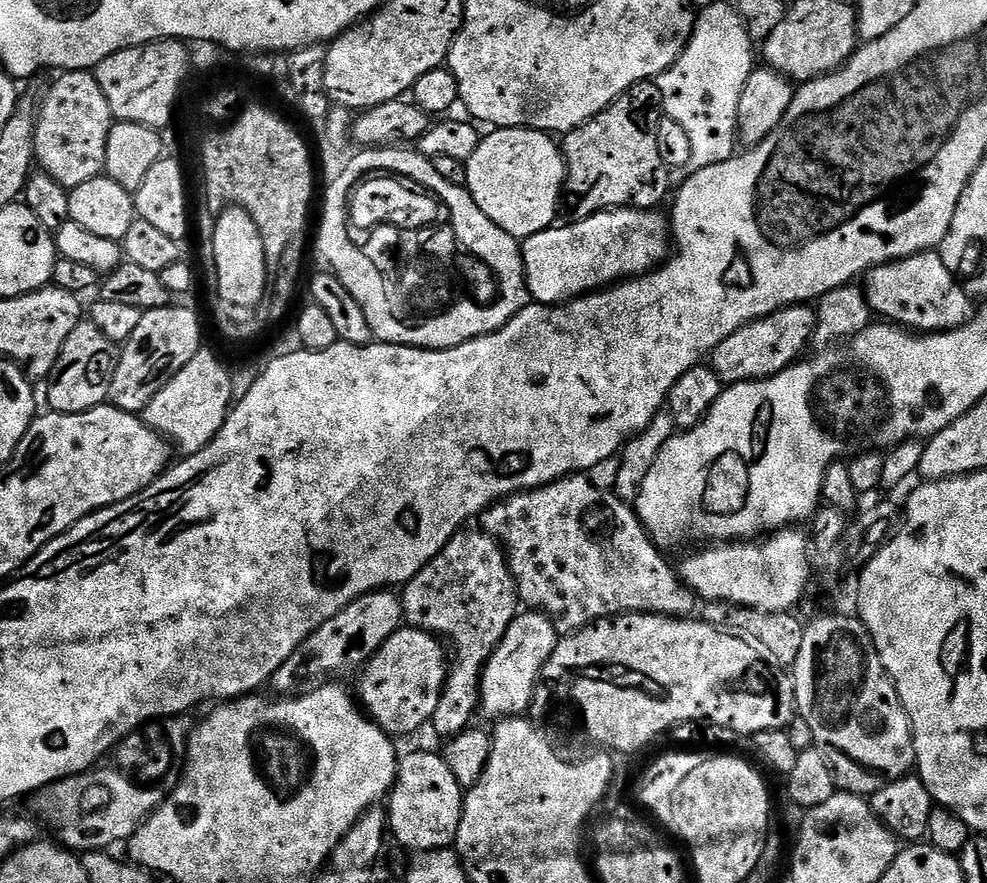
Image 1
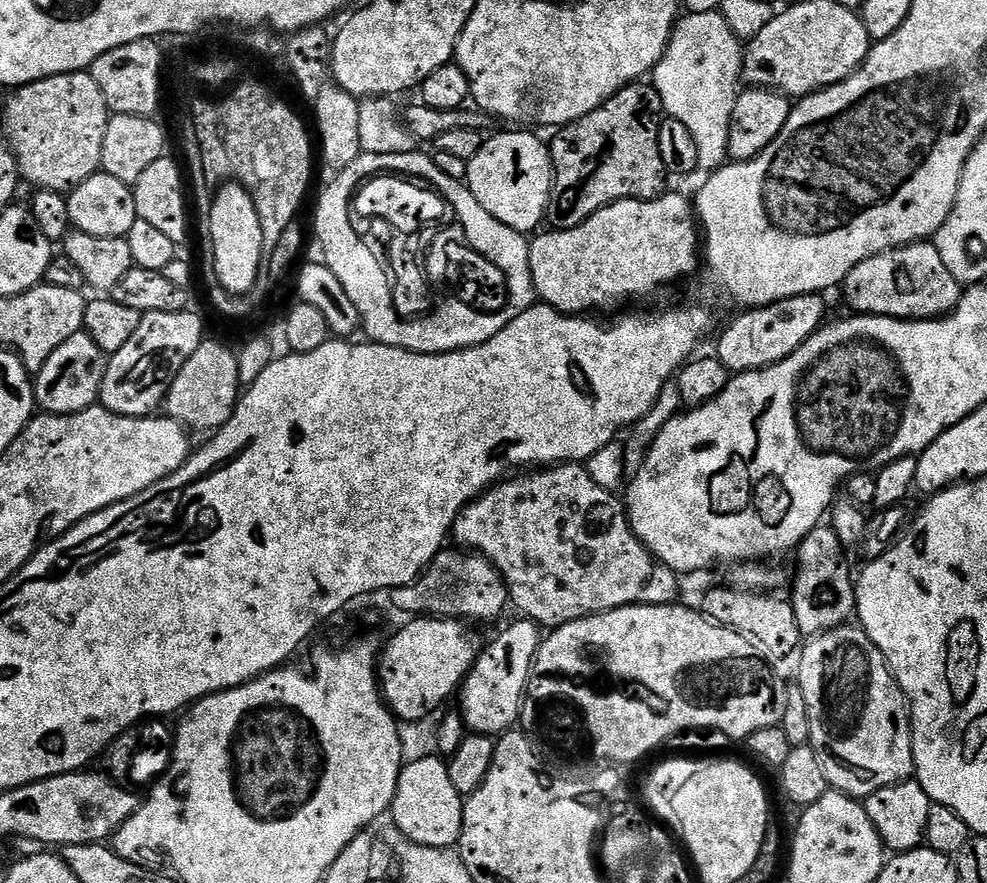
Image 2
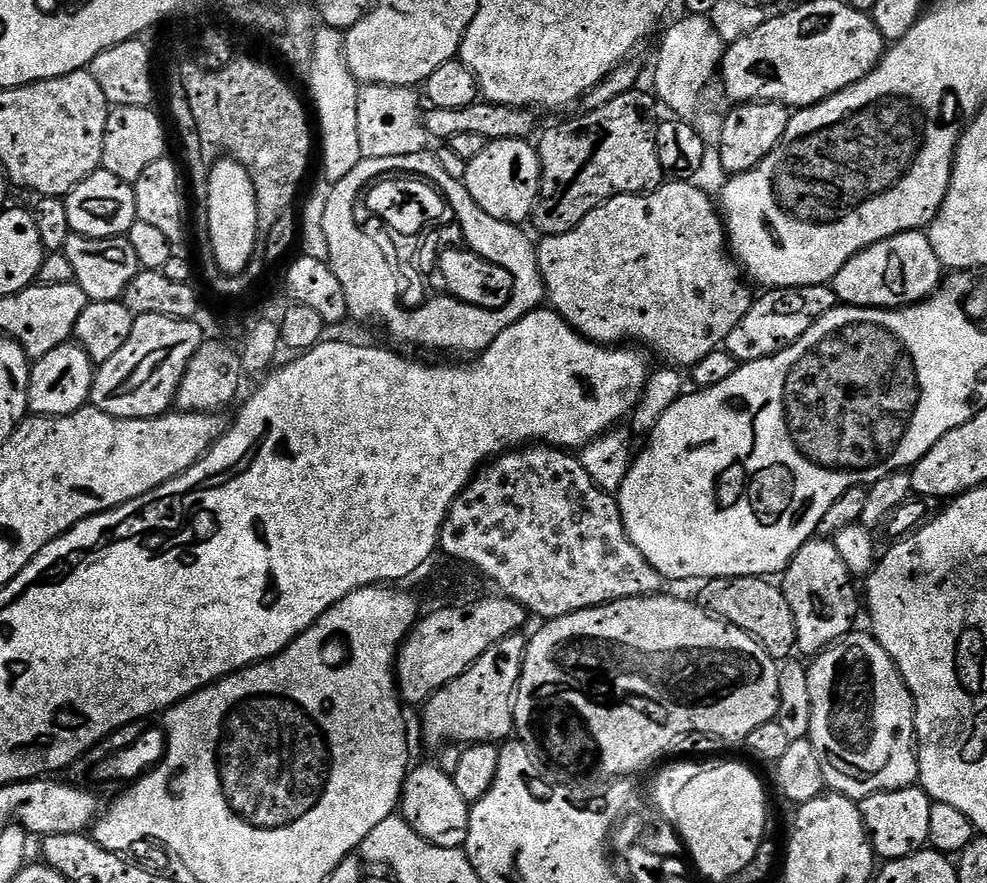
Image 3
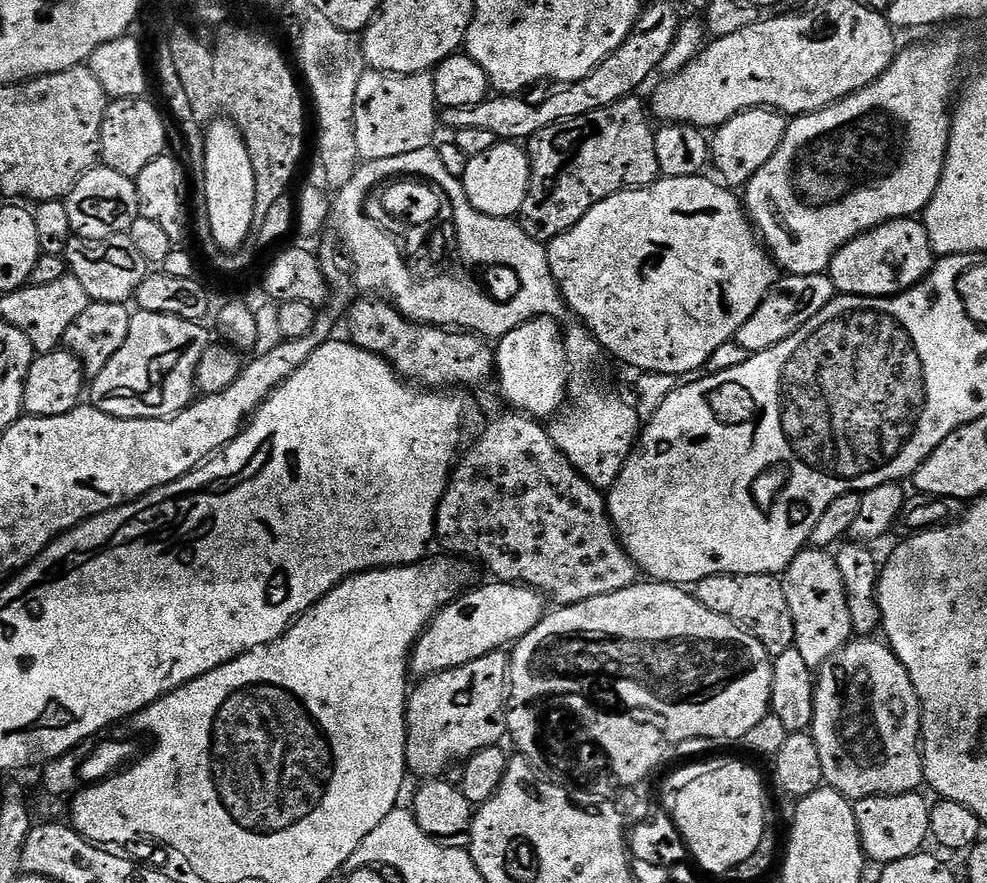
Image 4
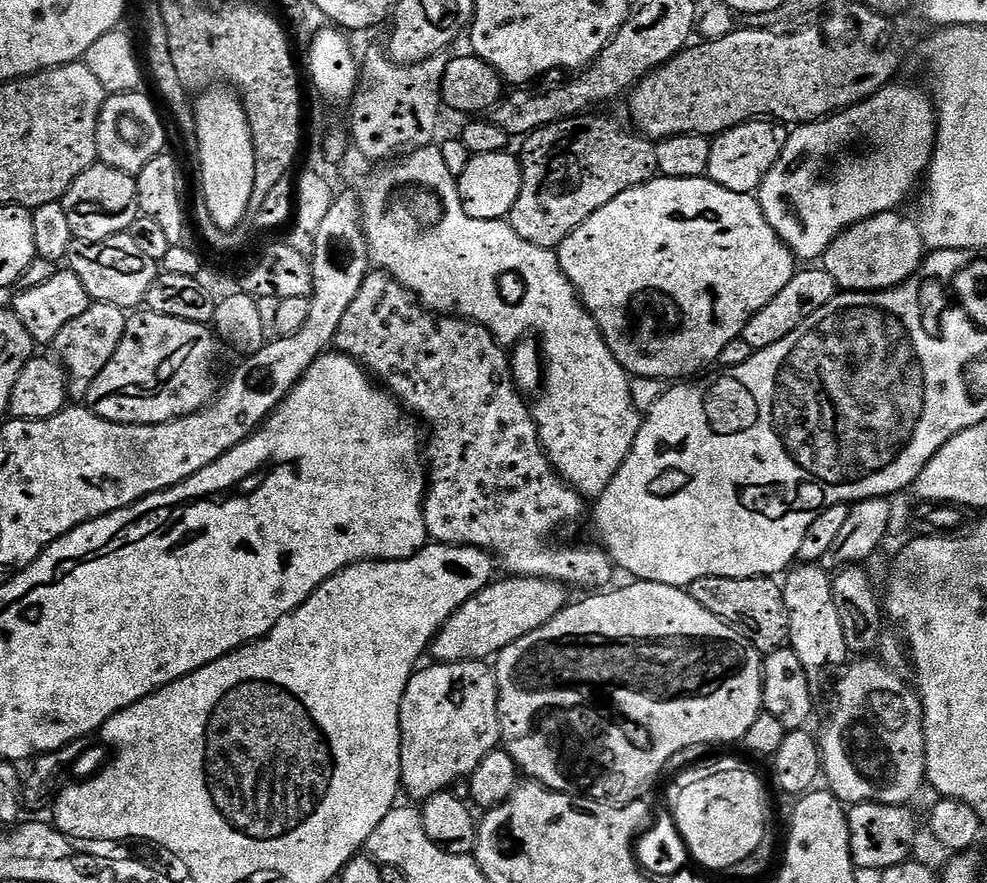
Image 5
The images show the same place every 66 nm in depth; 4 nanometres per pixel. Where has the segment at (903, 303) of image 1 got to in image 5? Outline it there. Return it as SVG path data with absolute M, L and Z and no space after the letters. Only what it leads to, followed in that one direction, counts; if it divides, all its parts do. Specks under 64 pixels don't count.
M899 211L883 212L850 226L825 250L822 257L824 271L834 278L837 289L845 292L881 292L897 288L919 270L924 263L926 249L919 223Z

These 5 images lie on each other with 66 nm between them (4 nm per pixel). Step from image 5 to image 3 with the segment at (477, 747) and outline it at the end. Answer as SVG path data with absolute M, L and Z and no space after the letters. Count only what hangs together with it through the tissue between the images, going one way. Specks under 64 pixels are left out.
M523 635L502 638L486 654L478 658L464 671L422 705L424 712L424 740L428 744L443 746L455 744L496 744L513 735L512 706L516 694L516 683L522 674L522 662L528 649L528 640Z

